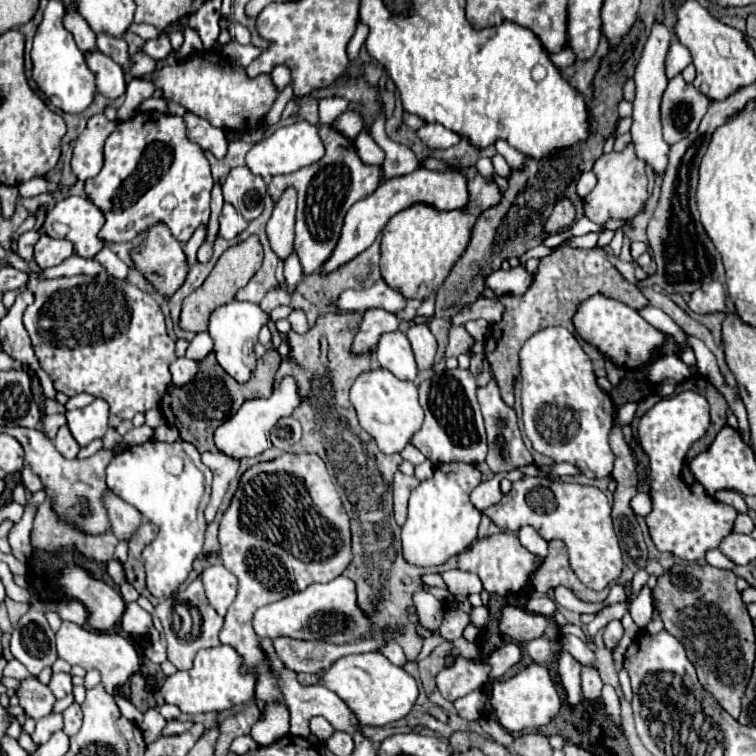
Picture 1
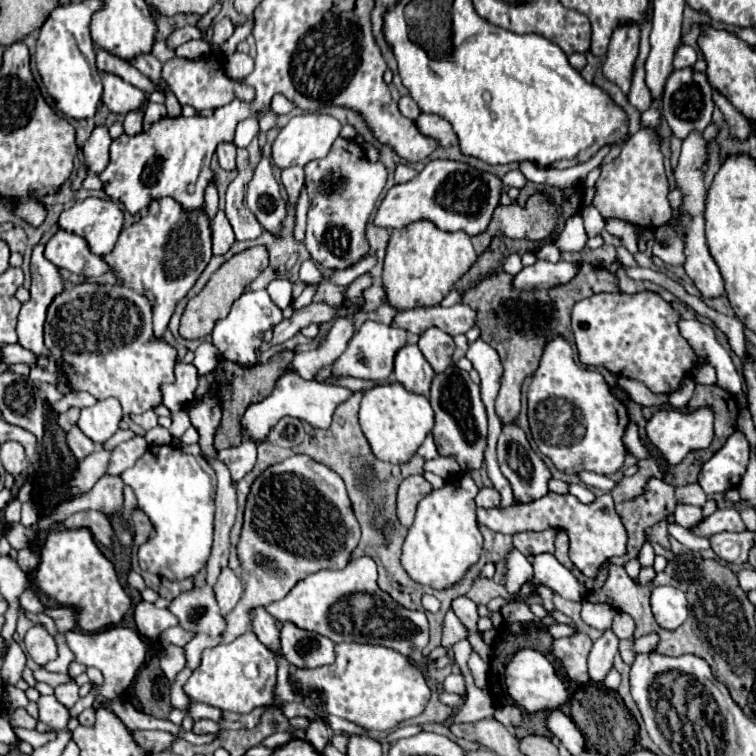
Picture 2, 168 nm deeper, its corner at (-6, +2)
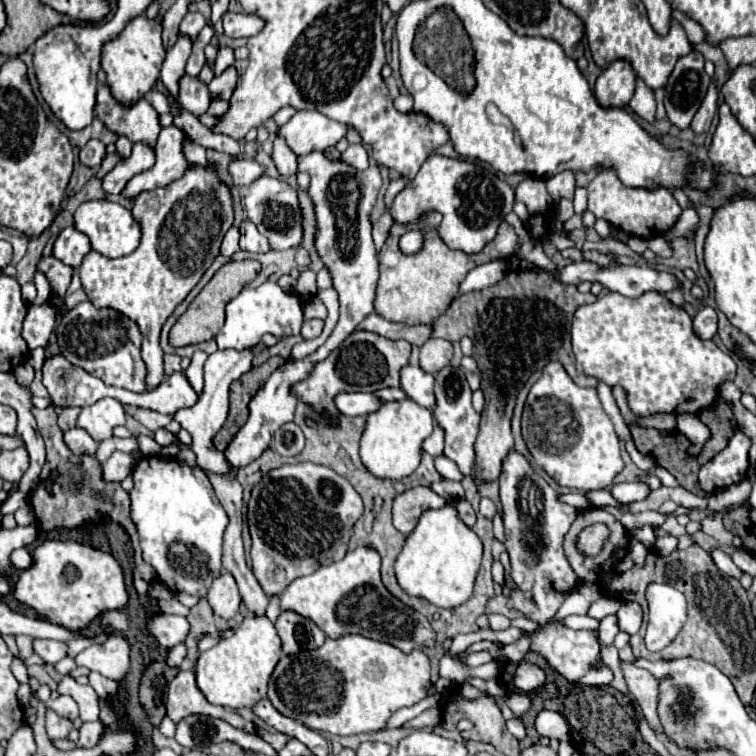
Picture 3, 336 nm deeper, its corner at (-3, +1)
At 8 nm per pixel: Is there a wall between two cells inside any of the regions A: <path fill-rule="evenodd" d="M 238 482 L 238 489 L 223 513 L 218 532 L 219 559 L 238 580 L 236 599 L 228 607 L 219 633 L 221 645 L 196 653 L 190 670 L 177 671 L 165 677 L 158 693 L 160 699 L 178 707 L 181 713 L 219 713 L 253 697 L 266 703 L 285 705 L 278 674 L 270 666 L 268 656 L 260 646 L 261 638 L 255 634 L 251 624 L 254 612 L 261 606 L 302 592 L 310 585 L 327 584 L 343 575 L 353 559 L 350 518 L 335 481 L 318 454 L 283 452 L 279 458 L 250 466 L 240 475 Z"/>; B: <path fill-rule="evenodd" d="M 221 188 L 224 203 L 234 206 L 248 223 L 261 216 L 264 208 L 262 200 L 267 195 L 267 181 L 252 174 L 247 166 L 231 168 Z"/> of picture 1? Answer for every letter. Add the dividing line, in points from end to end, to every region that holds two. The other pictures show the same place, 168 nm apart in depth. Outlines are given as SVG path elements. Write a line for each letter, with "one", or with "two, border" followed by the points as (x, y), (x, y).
A: two, border (221, 645), (229, 645), (241, 657), (241, 667), (255, 677), (253, 689), (255, 696)
B: one

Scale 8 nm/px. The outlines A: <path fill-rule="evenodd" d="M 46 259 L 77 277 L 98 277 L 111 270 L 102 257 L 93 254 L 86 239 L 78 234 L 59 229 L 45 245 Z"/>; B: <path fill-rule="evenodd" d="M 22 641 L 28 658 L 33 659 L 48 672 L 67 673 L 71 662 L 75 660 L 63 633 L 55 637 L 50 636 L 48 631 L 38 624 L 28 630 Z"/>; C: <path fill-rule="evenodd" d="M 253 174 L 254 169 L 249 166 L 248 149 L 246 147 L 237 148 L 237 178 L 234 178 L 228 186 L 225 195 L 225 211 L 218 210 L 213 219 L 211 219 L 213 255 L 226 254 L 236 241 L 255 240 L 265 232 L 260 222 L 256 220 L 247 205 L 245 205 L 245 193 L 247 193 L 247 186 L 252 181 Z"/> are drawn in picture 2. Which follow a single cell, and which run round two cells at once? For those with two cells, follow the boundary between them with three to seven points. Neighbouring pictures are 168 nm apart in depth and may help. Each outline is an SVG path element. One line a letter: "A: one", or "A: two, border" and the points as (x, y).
A: one
B: two, border (55, 637), (57, 655), (42, 666)
C: two, border (225, 211), (225, 216), (237, 240)

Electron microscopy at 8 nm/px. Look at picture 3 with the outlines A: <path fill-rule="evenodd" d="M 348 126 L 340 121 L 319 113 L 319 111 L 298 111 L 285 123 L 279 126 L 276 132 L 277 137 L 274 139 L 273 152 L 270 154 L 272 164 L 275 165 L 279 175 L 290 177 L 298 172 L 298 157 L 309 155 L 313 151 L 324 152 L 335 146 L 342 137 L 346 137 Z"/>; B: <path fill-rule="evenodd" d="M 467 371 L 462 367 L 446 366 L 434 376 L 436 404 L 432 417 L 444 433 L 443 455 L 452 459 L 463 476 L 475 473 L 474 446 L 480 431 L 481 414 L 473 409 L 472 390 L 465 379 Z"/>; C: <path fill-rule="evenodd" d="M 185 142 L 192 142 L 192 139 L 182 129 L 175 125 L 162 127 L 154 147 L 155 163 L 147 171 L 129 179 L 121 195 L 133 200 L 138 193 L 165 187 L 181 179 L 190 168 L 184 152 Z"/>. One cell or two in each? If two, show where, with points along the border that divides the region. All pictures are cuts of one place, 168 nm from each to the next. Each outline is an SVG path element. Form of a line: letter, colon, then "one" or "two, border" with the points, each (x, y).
A: two, border (277, 136), (284, 140), (285, 144), (297, 158)
B: one
C: one

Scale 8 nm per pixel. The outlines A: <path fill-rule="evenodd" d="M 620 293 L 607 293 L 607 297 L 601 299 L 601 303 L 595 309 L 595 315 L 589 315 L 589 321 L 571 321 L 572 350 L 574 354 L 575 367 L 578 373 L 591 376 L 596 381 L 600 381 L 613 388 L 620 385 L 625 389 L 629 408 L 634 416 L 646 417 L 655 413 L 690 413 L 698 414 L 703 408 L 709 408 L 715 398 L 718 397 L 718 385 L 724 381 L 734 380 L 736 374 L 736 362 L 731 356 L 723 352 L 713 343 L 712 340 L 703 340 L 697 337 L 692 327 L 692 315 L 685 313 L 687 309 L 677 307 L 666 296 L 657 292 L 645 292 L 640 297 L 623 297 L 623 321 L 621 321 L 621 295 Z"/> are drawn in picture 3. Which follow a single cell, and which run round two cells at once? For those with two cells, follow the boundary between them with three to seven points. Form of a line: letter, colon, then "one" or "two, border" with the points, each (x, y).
A: one

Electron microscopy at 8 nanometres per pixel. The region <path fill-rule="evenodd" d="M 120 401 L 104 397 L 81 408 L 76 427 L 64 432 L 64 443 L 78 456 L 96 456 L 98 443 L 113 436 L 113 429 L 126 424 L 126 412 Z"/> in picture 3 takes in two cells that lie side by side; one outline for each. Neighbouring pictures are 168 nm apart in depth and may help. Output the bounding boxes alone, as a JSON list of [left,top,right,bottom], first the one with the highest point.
[[76,397,126,443],[64,427,98,456]]

